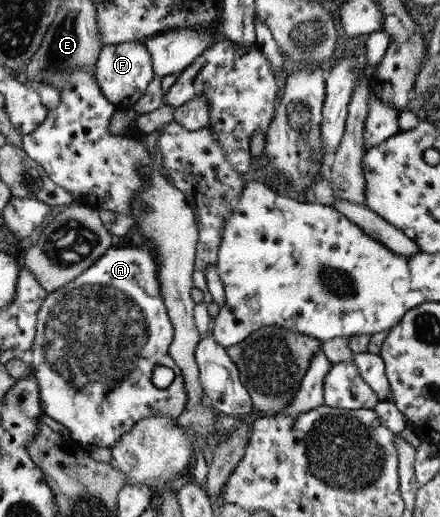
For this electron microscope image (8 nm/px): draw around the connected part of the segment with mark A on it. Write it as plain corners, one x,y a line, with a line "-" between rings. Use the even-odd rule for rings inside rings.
145,241
145,244
137,245
136,247
130,245
123,247
112,246
95,261
95,264
91,265
70,284
55,290
55,292
48,293
37,316
38,320
35,328
37,332
35,332
35,338
33,338
33,346
30,348
31,354
33,354
30,366
35,371
35,377
37,377
43,412
53,418
53,420
63,424
69,430
69,436
81,443
86,450
98,446
112,447
126,432
129,432
132,426
135,426
143,418
161,414
161,416
171,416
171,418
176,419
185,412
185,408
187,408
187,391
185,391
181,369
175,364
170,355
169,346
174,337
174,328
167,314
163,295
161,295
159,265
157,265
157,257
155,257
153,245
146,244
-
156,366
167,366
175,373
175,377
168,387
160,389
153,384
152,374

